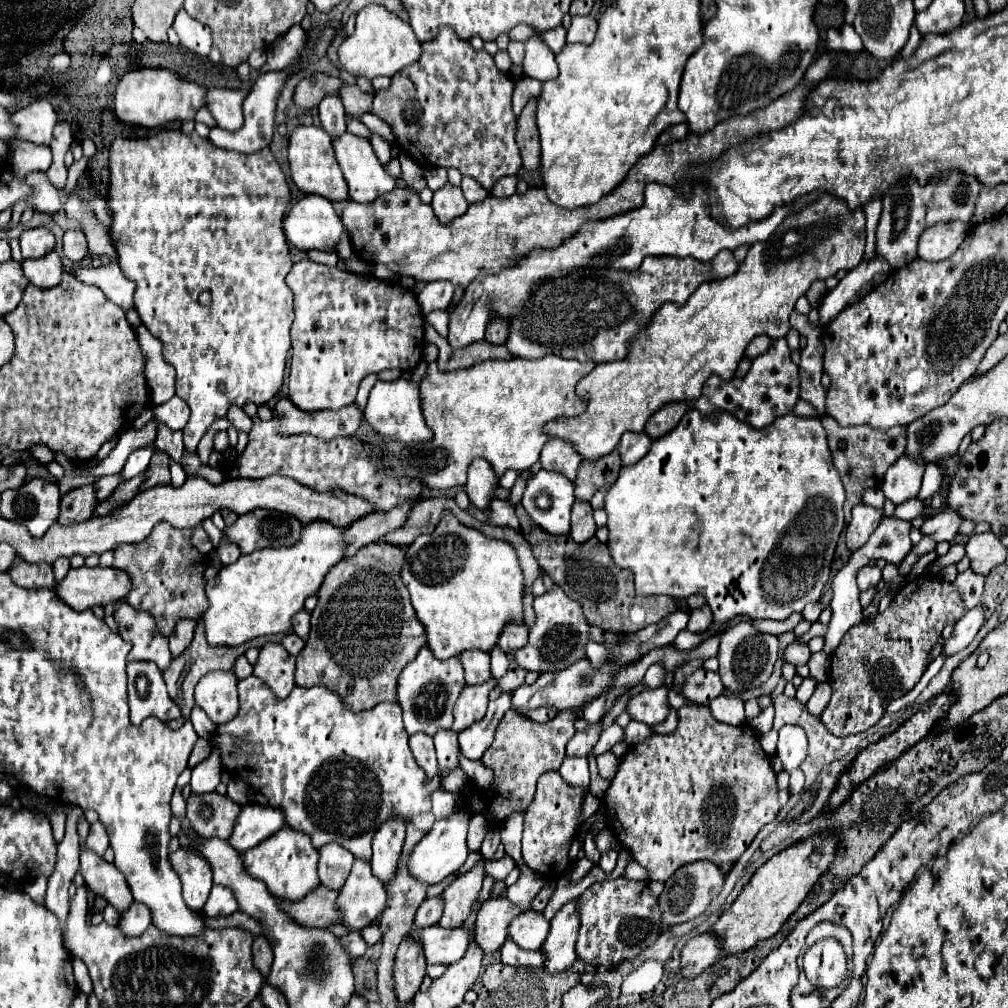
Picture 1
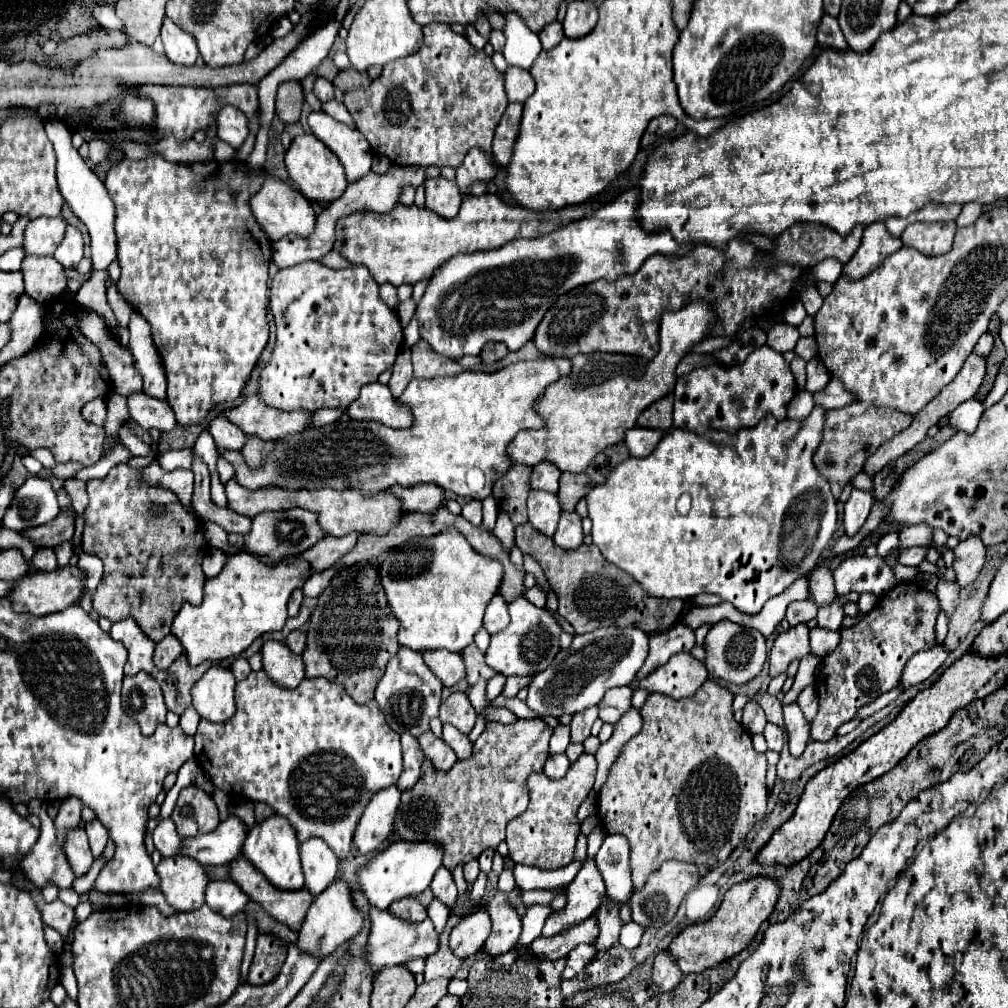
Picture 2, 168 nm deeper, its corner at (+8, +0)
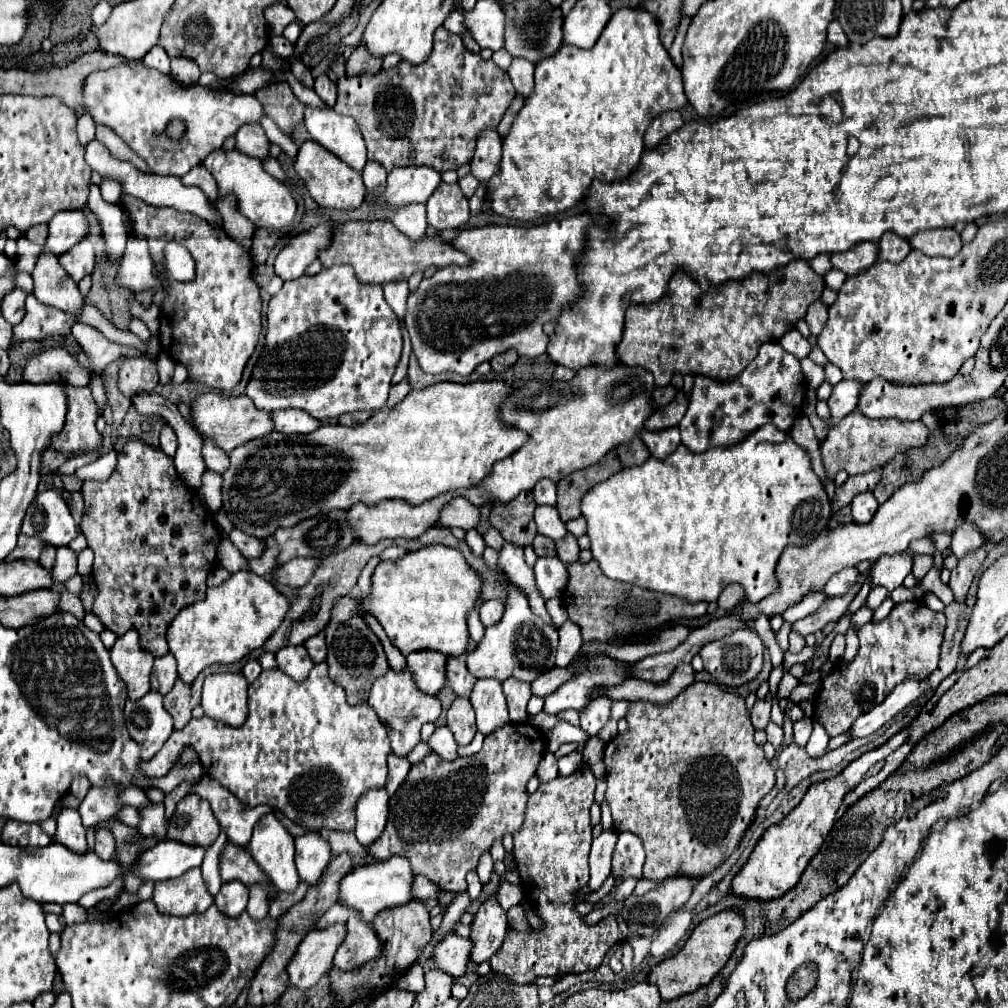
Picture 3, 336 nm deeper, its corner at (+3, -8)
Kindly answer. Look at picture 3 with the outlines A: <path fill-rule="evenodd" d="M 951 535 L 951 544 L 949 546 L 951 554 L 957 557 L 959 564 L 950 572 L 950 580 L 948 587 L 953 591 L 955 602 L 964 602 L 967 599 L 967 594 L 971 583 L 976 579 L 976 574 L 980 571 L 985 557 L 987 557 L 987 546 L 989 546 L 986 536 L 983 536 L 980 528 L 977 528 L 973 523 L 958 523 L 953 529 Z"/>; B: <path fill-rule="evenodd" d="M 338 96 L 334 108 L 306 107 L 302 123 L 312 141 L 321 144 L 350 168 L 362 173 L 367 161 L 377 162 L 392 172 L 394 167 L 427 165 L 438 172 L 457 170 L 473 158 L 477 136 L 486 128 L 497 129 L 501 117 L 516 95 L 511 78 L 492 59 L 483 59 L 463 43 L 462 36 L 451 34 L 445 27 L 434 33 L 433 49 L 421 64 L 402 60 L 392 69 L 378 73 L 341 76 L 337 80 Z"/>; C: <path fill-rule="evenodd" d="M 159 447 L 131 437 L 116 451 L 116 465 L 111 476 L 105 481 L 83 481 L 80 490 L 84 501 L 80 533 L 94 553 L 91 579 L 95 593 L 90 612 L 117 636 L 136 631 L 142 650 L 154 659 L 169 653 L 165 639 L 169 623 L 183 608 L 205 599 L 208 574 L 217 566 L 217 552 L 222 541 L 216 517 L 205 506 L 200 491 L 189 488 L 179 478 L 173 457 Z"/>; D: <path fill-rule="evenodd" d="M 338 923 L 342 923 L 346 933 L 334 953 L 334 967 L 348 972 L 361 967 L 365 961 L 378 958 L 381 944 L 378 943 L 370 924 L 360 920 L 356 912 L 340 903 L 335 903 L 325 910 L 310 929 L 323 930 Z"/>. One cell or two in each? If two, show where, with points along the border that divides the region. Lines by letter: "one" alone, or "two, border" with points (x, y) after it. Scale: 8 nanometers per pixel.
A: two, border (986, 546), (983, 545), (971, 554), (959, 559)
B: two, border (333, 108), (338, 112), (349, 115), (356, 123), (366, 148), (367, 160)
C: one
D: one

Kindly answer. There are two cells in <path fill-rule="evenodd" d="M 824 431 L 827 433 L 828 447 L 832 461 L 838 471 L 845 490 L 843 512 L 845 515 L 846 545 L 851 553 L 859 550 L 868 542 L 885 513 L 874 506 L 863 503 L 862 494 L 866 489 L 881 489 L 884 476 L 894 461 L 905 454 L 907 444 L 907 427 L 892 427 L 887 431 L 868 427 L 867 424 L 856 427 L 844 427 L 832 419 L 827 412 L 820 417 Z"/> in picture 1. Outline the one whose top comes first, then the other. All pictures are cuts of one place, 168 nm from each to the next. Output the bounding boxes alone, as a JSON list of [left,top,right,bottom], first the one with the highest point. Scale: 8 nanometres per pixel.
[[820,412,907,523],[846,503,885,553]]

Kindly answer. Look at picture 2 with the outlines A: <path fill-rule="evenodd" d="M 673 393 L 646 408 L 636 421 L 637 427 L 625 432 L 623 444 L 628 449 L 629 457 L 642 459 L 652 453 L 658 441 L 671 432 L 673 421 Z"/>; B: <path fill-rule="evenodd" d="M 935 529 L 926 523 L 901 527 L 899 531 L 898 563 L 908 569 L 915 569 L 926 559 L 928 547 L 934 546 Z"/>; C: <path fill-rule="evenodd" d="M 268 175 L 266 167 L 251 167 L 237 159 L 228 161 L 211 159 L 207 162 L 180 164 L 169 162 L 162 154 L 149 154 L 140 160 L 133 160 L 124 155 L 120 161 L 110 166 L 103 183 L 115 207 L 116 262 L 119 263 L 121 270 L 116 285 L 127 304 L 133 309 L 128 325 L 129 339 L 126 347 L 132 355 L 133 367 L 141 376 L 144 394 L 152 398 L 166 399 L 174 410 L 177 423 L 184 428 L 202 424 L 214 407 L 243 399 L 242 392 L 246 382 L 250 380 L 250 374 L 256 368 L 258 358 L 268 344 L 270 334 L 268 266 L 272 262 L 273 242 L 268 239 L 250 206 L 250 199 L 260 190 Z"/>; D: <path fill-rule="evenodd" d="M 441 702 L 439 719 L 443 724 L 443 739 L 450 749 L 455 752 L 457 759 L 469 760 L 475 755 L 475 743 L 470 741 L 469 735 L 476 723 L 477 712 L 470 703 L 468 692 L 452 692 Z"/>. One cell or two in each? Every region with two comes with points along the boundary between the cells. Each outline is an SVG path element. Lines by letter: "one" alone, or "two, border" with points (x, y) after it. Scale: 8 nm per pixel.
A: two, border (637, 427), (646, 427), (662, 435)
B: two, border (927, 547), (922, 545), (903, 547), (898, 552)
C: two, border (133, 311), (142, 316), (149, 325), (151, 339), (166, 378), (165, 398)
D: two, border (443, 724), (450, 724), (467, 734)

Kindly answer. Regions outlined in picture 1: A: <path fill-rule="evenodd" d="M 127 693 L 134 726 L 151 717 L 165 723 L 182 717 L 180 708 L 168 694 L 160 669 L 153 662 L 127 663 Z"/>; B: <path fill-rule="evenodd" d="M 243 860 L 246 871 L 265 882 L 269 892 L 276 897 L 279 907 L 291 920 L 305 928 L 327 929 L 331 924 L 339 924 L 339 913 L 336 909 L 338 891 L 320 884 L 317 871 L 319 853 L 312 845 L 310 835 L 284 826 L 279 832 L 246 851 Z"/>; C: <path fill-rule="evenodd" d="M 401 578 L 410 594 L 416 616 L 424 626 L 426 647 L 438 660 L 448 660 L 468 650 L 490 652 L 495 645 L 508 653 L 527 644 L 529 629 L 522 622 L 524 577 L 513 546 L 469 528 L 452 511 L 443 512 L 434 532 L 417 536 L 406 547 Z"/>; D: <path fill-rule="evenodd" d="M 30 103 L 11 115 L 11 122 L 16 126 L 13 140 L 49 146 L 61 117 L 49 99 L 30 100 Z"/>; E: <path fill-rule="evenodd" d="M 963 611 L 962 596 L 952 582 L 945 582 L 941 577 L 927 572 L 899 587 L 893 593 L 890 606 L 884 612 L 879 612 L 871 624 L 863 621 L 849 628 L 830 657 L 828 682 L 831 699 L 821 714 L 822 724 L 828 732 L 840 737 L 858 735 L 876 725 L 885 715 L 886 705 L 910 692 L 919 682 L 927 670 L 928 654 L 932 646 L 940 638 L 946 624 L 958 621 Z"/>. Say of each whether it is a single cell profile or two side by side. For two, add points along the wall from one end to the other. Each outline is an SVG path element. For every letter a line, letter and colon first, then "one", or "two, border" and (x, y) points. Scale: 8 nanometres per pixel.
A: one
B: two, border (321, 885), (296, 902), (277, 899)
C: two, border (521, 622), (509, 622), (500, 632), (497, 644)
D: one
E: one

